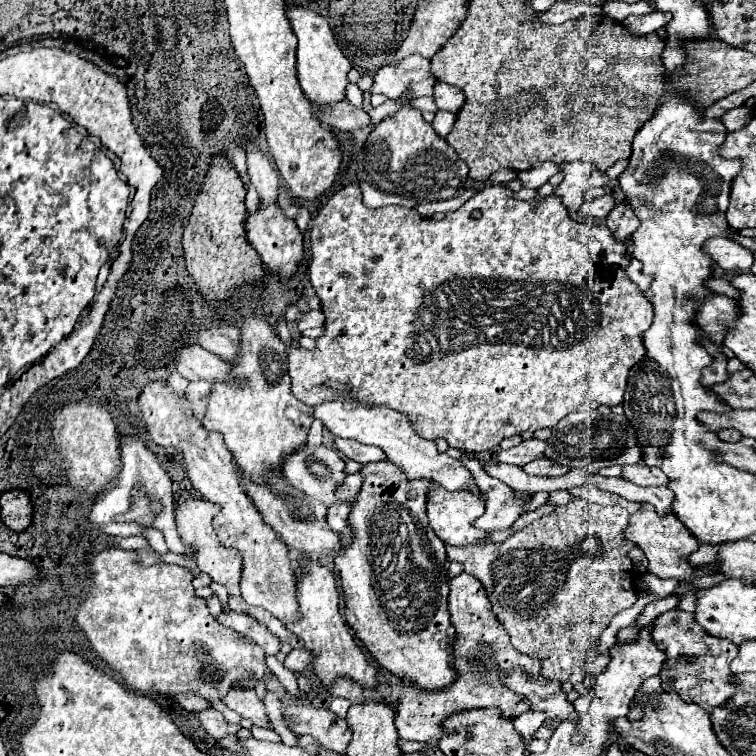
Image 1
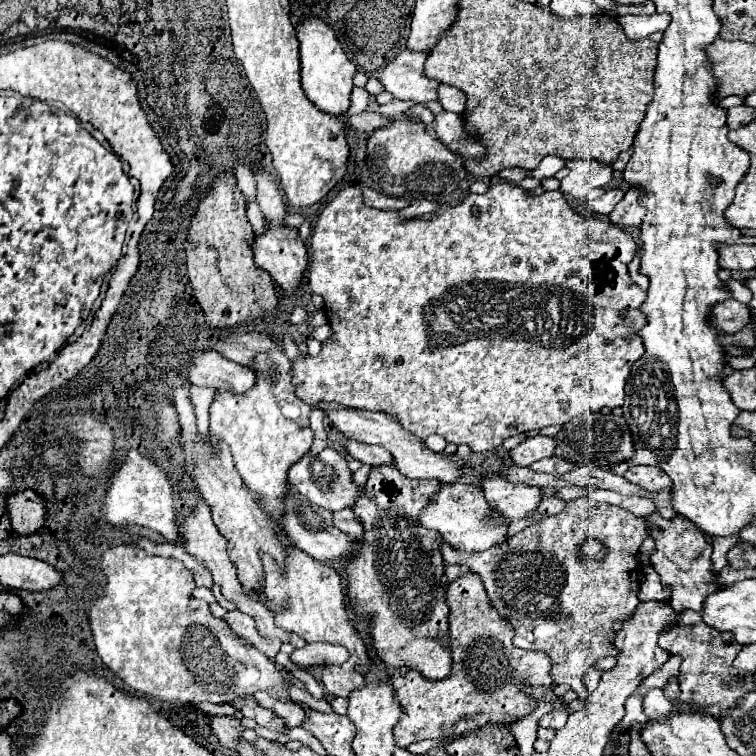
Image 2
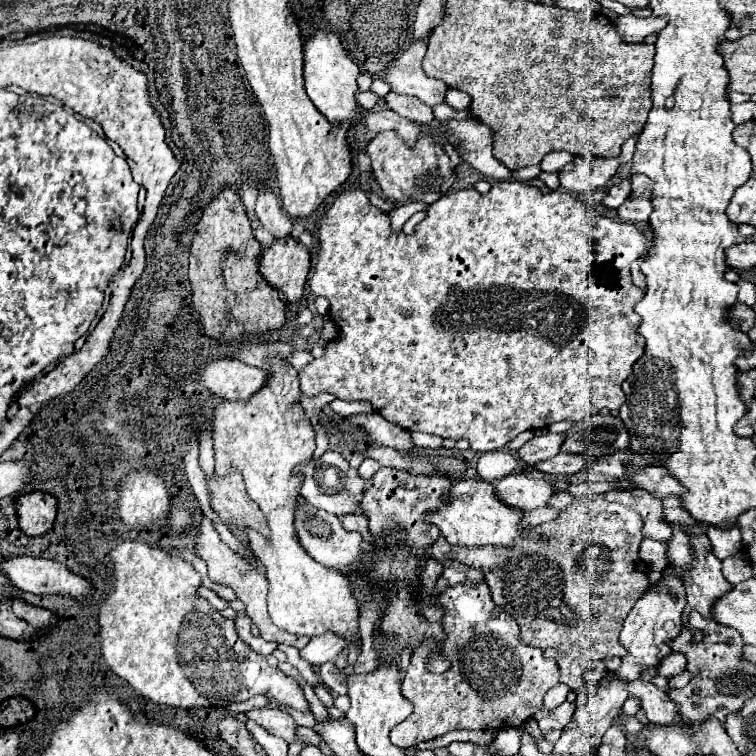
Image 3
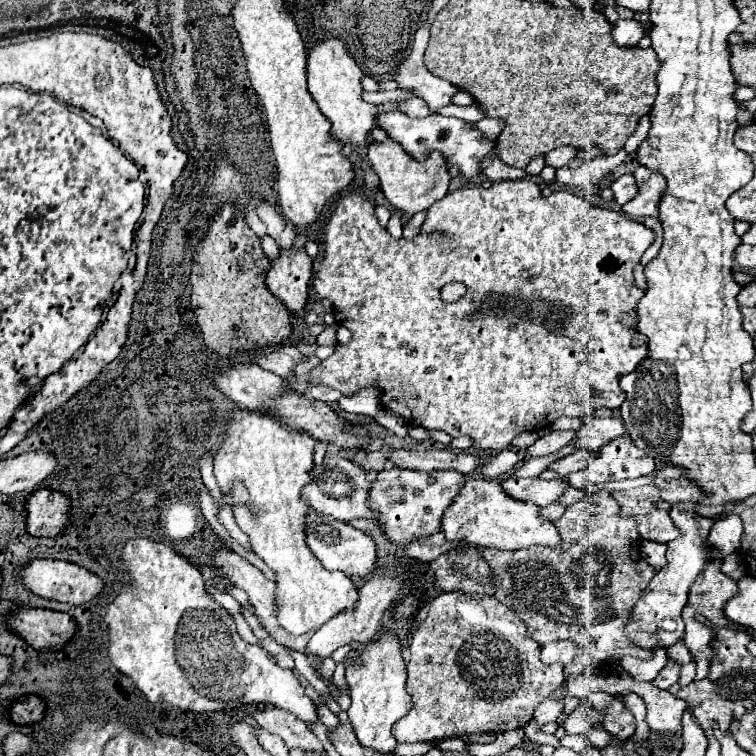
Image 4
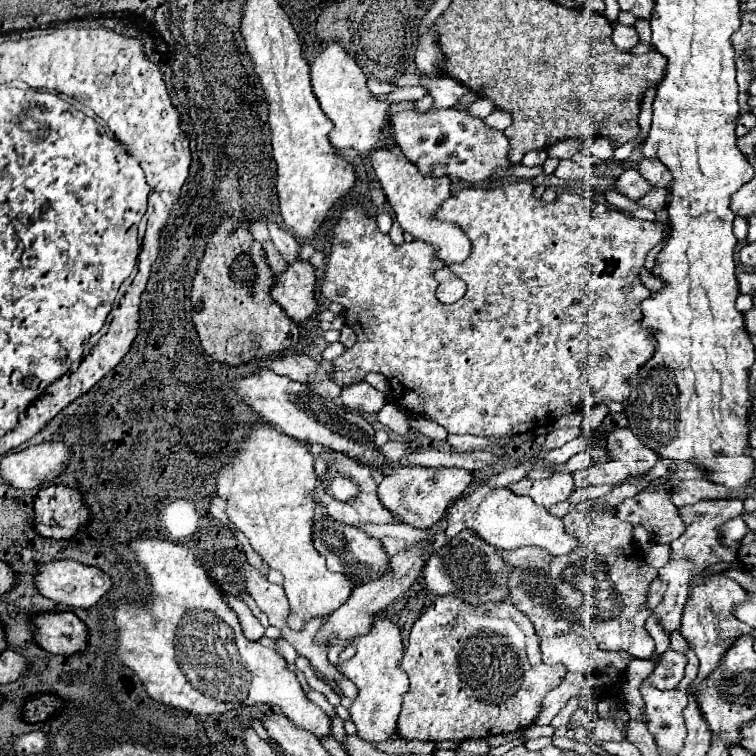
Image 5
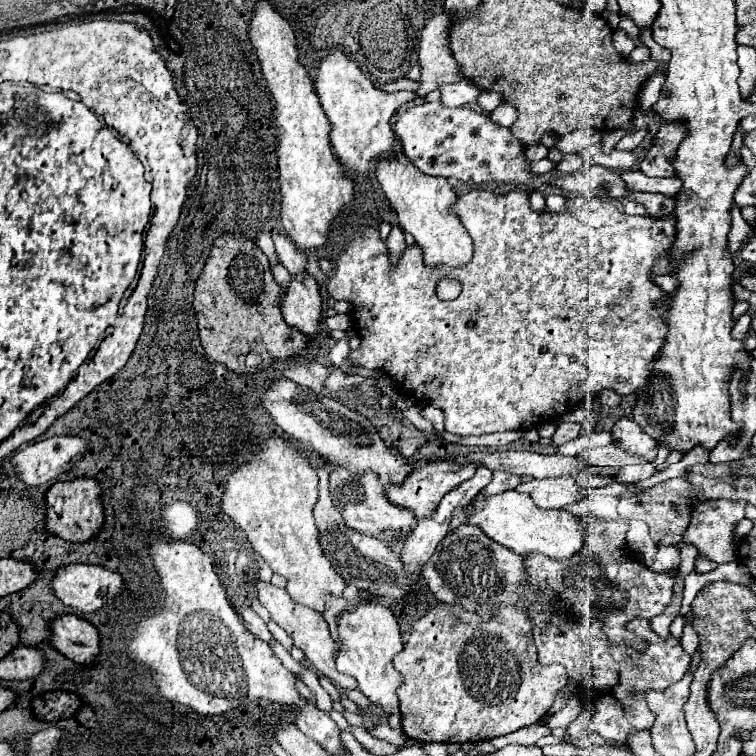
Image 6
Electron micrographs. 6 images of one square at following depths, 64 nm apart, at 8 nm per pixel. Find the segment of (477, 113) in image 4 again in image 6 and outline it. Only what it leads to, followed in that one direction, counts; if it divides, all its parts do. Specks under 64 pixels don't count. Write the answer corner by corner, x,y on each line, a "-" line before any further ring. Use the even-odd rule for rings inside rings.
482,92
480,98
476,100
476,104
482,112
492,112
496,106
502,104
502,96
498,92

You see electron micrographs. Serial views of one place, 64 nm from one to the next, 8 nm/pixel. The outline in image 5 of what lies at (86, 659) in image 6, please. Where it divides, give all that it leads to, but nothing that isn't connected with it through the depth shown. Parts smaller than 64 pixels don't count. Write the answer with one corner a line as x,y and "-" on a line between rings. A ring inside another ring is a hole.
40,612
32,616
34,642
50,654
74,654
86,648
84,622
74,612

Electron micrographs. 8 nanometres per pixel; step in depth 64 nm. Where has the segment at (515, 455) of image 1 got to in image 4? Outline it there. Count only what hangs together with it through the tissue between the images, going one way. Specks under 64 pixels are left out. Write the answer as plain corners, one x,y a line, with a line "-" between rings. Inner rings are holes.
574,430
570,432
548,432
544,436
540,436
532,446
526,448
530,458
540,458
540,456
548,456
558,452
562,446
566,446
574,436

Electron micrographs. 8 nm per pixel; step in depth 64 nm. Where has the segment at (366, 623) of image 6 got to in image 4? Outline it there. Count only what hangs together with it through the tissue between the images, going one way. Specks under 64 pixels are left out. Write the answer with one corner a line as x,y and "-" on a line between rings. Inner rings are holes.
382,634
378,640
364,646
358,660
346,668
346,682
350,686
352,706
348,708
350,722
364,748
372,748
382,754
396,750
396,740
392,740
392,724
406,716
412,708
412,700
404,688
406,666
402,664
402,646
394,634

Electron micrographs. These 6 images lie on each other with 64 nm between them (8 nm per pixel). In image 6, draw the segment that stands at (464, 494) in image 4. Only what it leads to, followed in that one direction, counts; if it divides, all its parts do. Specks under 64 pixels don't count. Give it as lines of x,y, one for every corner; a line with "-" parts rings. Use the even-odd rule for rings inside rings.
506,490
488,498
478,494
468,508
454,510
450,532
454,532
460,524
478,526
488,538
516,554
540,552
554,560
564,560
580,552
580,548
584,546
584,532
576,516
572,516
566,510
542,510
534,504
530,496
524,496
516,490

